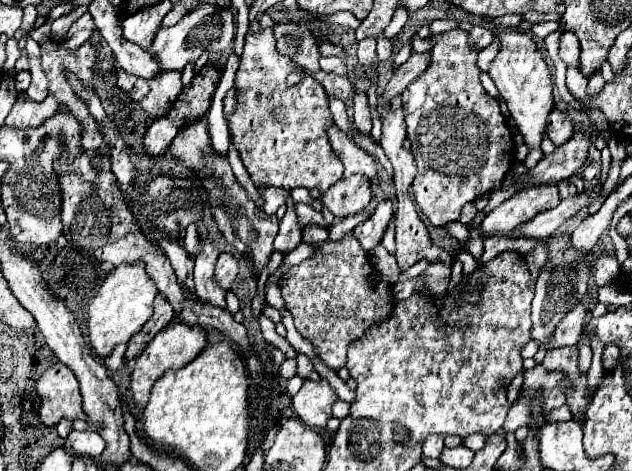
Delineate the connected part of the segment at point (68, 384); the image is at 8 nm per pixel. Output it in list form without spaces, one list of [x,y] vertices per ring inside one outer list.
[[[61,362],[47,368],[47,372],[39,378],[37,394],[41,396],[39,418],[45,426],[57,426],[63,418],[85,420],[85,412],[81,410],[79,382]]]

